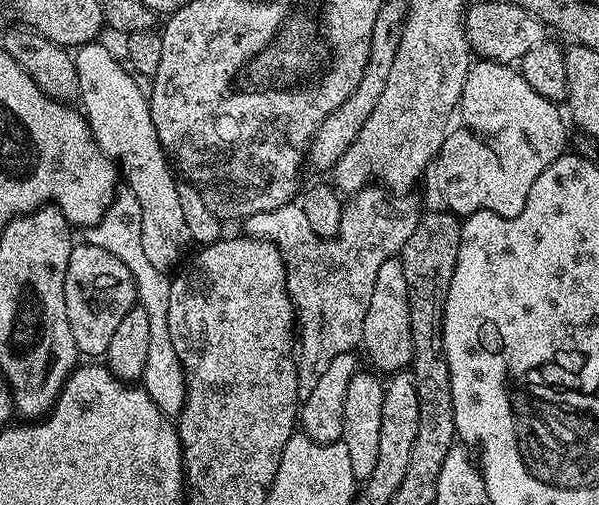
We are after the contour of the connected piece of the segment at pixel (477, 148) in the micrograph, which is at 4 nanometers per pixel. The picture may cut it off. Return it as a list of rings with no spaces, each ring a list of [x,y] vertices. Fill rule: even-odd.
[[[494,60],[475,62],[461,93],[458,119],[462,121],[462,127],[453,128],[447,135],[434,163],[434,181],[440,187],[446,207],[460,217],[478,211],[518,217],[527,204],[528,193],[537,177],[567,148],[566,125],[559,110],[561,108],[557,104],[536,93],[517,68]]]

